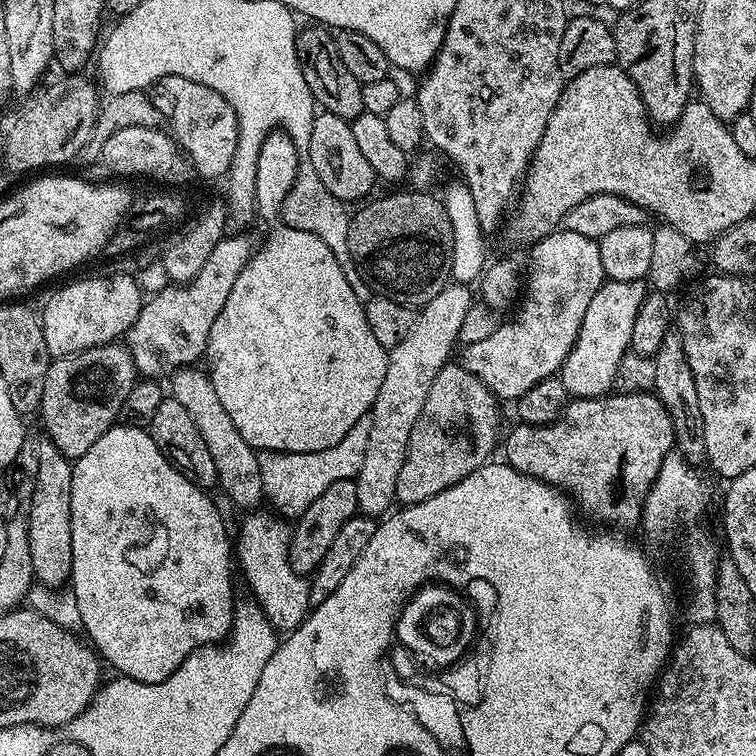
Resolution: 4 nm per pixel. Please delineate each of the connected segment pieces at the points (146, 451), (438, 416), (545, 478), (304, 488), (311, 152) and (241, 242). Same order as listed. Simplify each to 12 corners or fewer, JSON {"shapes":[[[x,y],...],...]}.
{"shapes":[[[117,423],[72,465],[105,665],[157,684],[232,631],[205,489]],[[458,362],[434,378],[396,487],[426,502],[493,459],[498,397]],[[652,392],[572,398],[503,459],[617,529],[676,443]],[[371,415],[330,450],[260,452],[267,503],[299,518],[362,470]],[[317,111],[306,160],[335,200],[378,181],[351,123]],[[225,235],[194,279],[141,303],[126,346],[141,377],[207,353],[253,251]]]}

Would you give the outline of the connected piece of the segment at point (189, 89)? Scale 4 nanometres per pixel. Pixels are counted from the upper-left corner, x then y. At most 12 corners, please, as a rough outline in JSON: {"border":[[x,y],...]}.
{"border":[[163,76],[170,135],[208,180],[227,177],[238,122],[218,90]]}

